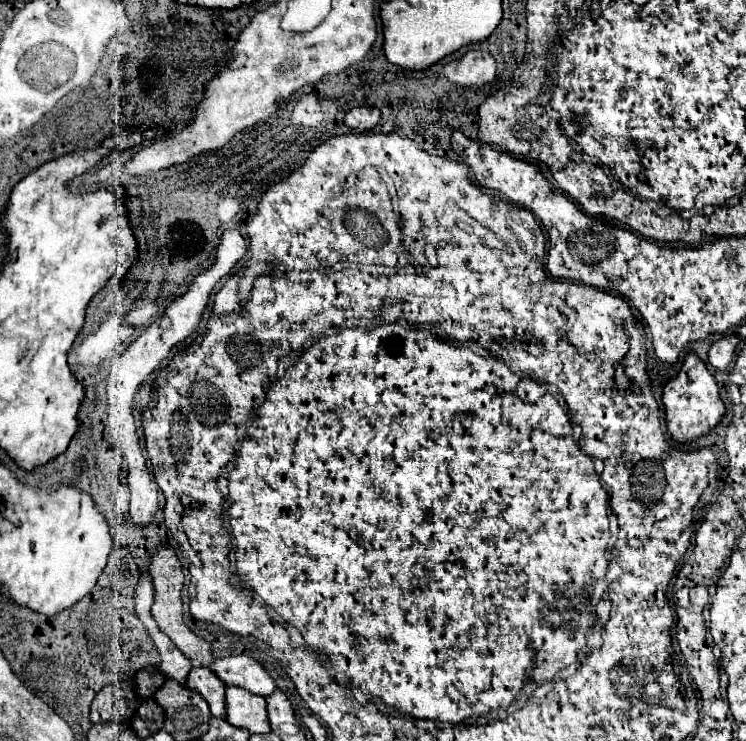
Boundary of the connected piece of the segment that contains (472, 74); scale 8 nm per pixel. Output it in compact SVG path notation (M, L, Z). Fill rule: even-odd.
M470 50L466 52L460 60L452 60L444 66L444 76L460 86L470 86L470 88L480 88L486 86L490 82L494 82L496 78L496 60L492 58L492 54L488 50Z

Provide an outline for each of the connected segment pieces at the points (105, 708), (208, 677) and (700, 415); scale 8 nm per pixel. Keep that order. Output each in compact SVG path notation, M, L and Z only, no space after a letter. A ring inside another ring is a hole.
M104 686L90 708L90 720L92 722L110 722L114 716L114 696L108 696L108 686Z
M204 666L192 668L190 674L188 674L186 686L192 688L192 690L198 690L202 694L202 698L210 706L210 712L216 718L224 718L224 690L226 688L220 682L220 678L216 678L212 674L210 668L204 668Z
M686 354L682 370L664 386L662 402L666 406L668 432L680 444L686 444L710 434L726 414L726 406L720 398L718 382L696 354Z

